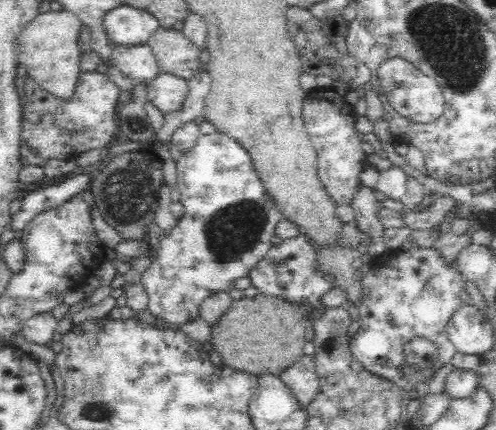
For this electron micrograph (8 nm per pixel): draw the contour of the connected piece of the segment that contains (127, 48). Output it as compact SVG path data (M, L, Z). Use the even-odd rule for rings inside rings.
M147 43L142 45L115 44L111 48L110 61L124 76L135 79L137 83L146 84L159 72L159 63Z

